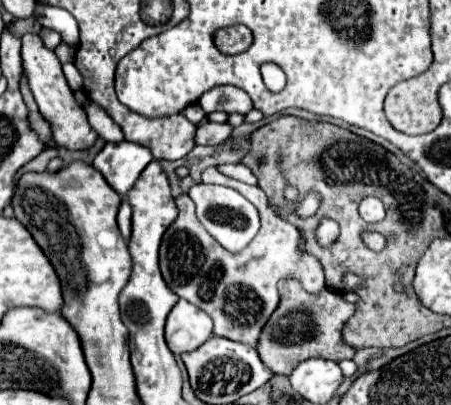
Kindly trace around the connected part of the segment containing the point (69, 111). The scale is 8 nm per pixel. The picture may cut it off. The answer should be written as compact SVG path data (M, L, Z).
M23 35L21 37L21 59L23 59L23 71L27 77L27 83L31 87L31 93L39 105L39 111L43 113L43 117L47 117L47 121L53 127L53 141L59 147L67 147L67 149L85 149L91 147L93 141L97 139L97 133L91 129L87 115L83 111L83 107L79 107L73 99L73 91L69 89L63 71L61 71L61 63L57 59L57 55L45 47L45 43L41 41L39 35Z

